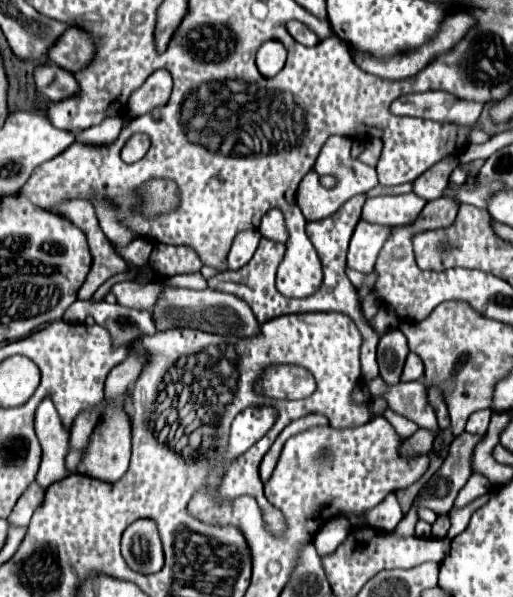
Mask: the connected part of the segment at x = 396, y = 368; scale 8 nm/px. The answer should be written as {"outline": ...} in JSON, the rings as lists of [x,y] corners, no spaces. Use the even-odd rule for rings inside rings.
{"outline":[[[394,328],[380,336],[378,366],[380,366],[380,378],[388,386],[394,386],[400,382],[406,356],[408,356],[408,342],[400,330]]]}

